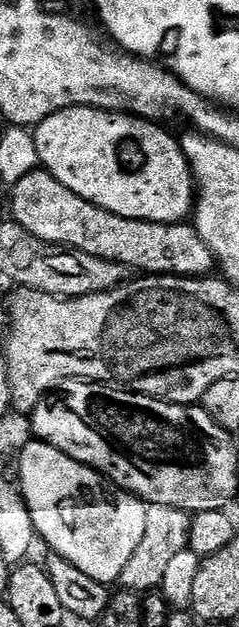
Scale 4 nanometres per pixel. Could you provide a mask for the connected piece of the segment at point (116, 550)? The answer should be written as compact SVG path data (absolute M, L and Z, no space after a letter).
M32 440L25 444L17 455L18 462L17 486L31 513L34 533L47 541L46 549L59 554L93 580L104 584L118 583L125 564L132 559L133 552L145 533L146 505L143 499L127 493L122 488L112 488L99 471L91 469L90 466L82 466L77 460L73 460L68 454L53 448L47 442Z

